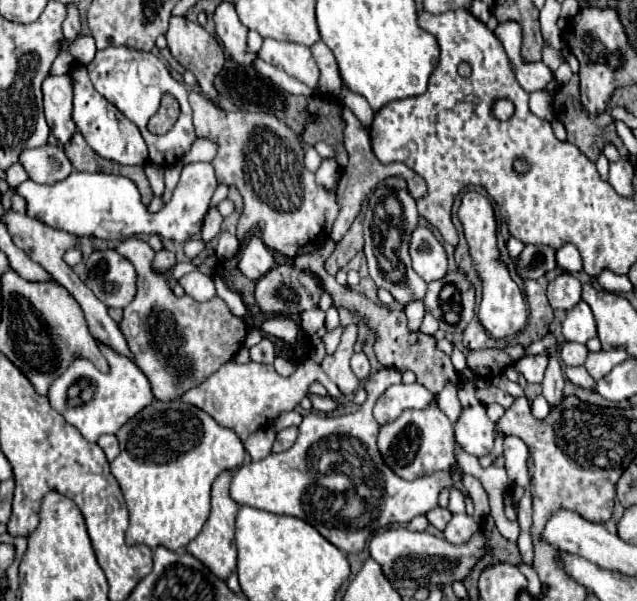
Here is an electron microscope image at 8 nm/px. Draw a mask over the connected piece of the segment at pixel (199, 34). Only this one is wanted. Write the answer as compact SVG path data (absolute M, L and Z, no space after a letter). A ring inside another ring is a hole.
M173 17L173 19L169 21L169 31L165 33L165 37L167 37L167 47L169 47L171 55L173 55L187 71L191 71L191 73L195 75L195 79L197 79L203 95L205 95L213 105L219 107L219 93L217 93L215 87L213 87L213 79L215 79L215 75L221 71L225 57L223 57L223 51L221 51L217 39L211 37L201 25L191 23L191 21L187 21L185 17Z

